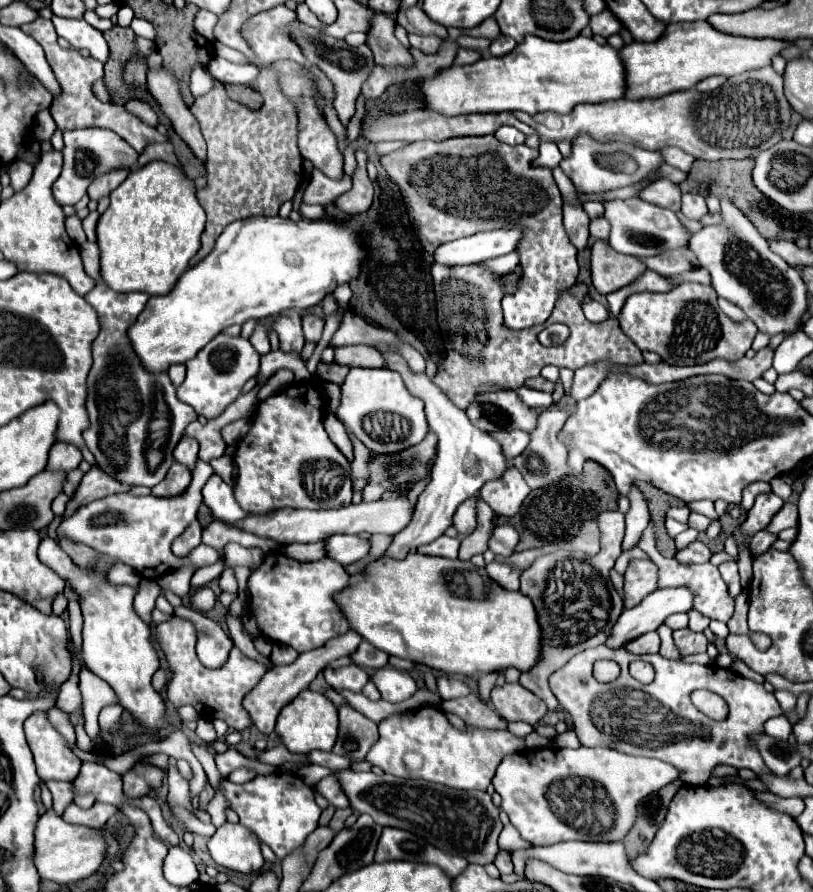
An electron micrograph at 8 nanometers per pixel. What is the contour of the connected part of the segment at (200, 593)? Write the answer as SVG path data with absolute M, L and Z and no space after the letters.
M199 588L197 590L197 610L209 612L215 606L215 594L211 588Z

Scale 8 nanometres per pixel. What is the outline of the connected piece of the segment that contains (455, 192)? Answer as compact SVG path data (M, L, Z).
M461 136L443 142L433 142L433 140L411 142L379 158L389 178L395 180L401 186L401 190L407 194L419 236L429 240L433 246L441 246L443 242L451 242L463 236L471 236L487 230L499 230L499 228L519 228L523 232L515 248L515 252L519 254L519 268L521 268L517 292L511 296L503 296L505 324L515 330L543 324L551 316L561 292L569 290L577 282L577 274L579 274L577 248L571 246L563 228L561 194L555 186L551 170L537 166L535 162L537 156L539 150L531 150L525 144L507 146L495 140L495 136Z

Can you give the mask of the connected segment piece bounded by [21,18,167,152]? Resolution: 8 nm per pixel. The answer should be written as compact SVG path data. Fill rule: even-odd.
M37 18L29 24L23 24L21 30L25 34L29 34L31 38L35 38L43 50L45 50L45 56L49 60L49 66L51 70L55 72L61 88L63 88L63 94L51 104L51 114L57 122L57 128L59 130L75 130L75 128L87 128L87 126L99 126L99 128L109 128L113 132L117 132L129 146L133 146L137 152L143 152L143 148L147 144L153 144L153 142L167 142L165 136L161 136L155 128L143 124L137 116L129 114L125 108L117 106L117 104L103 104L99 102L93 92L91 92L91 86L95 80L99 80L103 76L103 64L99 60L91 60L91 58L83 58L77 50L71 50L71 48L61 48L57 44L57 32L51 24L51 20L45 20L45 18Z

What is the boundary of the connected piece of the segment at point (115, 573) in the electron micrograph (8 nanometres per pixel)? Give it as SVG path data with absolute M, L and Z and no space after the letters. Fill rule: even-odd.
M121 562L113 564L107 576L109 576L109 580L113 584L131 584L133 588L139 586L139 580L141 580L141 576L139 576L139 572L135 568L131 568L127 564L121 564Z

